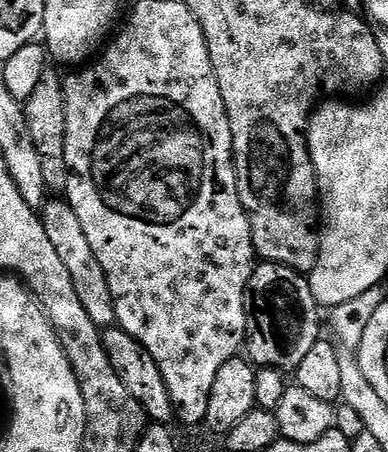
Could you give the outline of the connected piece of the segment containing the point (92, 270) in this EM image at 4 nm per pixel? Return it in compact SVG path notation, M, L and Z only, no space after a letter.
M49 198L39 214L40 220L44 222L46 237L50 237L50 245L54 245L62 265L66 265L70 281L74 281L78 301L82 301L90 321L94 321L98 328L107 329L116 323L116 310L114 297L110 297L106 273L102 273L102 265L98 265L98 257L94 257L94 249L90 249L90 241L86 241L86 233L82 230L82 221L78 221L78 213L74 213L71 203L60 199Z

